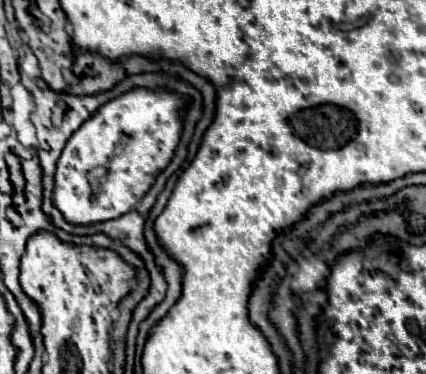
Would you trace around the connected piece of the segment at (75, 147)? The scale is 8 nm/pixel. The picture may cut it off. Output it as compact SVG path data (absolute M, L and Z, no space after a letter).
M135 88L119 98L103 104L65 144L61 158L55 170L53 186L53 204L63 214L69 224L89 226L105 220L115 220L129 210L145 196L145 192L155 182L157 174L169 164L181 136L181 108L183 98L171 92L153 92Z

